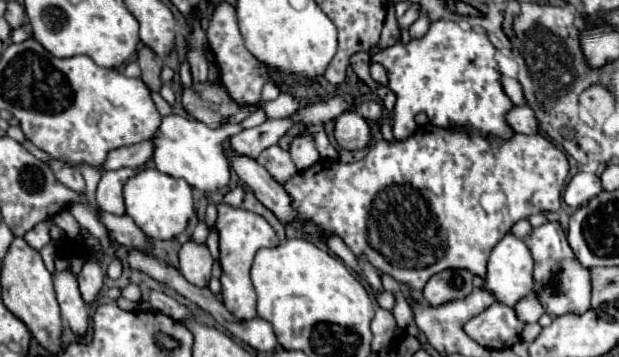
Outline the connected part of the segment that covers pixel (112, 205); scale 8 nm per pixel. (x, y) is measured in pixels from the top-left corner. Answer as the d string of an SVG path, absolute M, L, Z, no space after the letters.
M121 168L121 170L111 170L103 172L101 182L97 186L97 206L109 214L123 216L125 206L123 206L123 186L129 178L137 176L135 168Z

